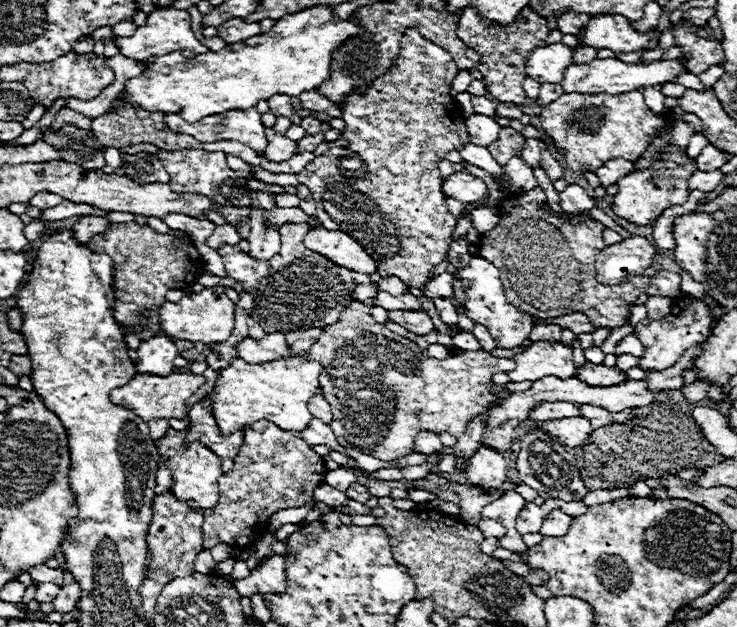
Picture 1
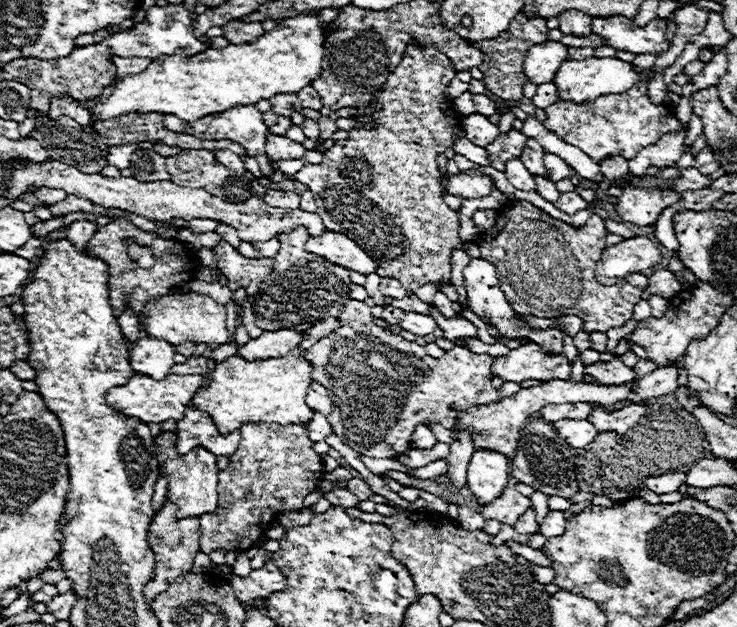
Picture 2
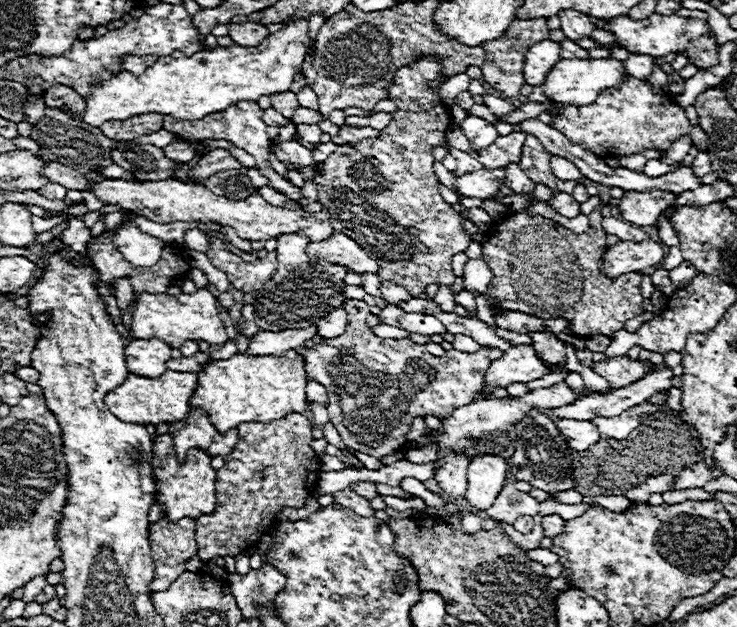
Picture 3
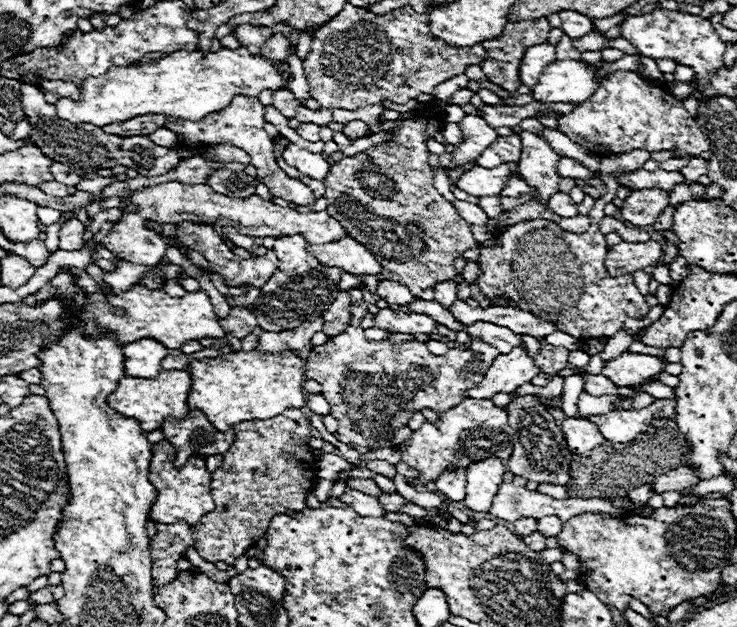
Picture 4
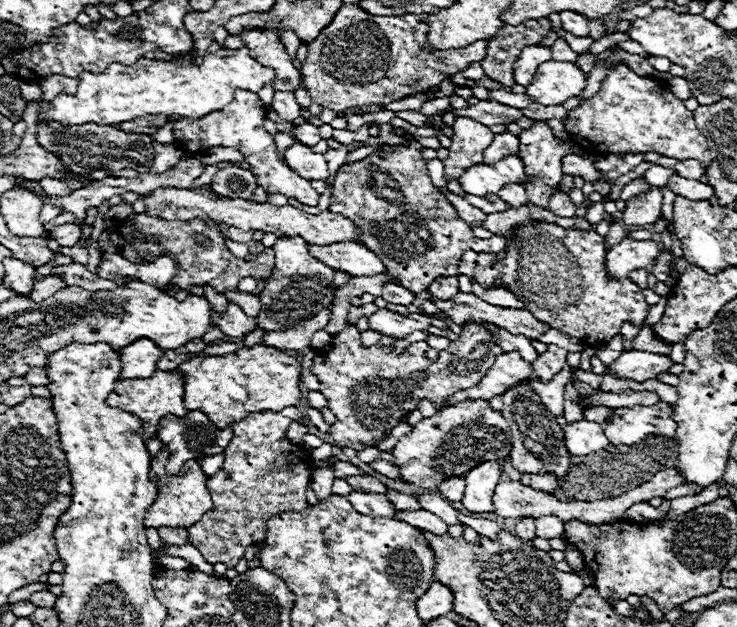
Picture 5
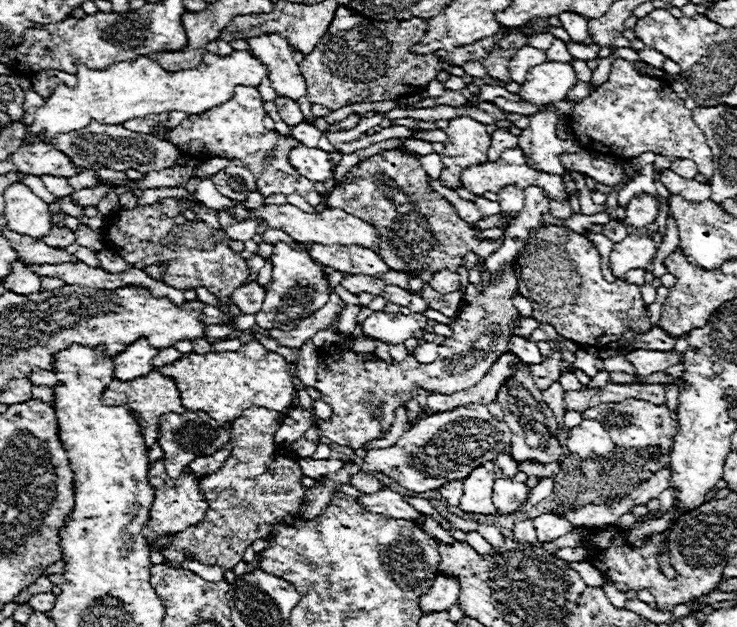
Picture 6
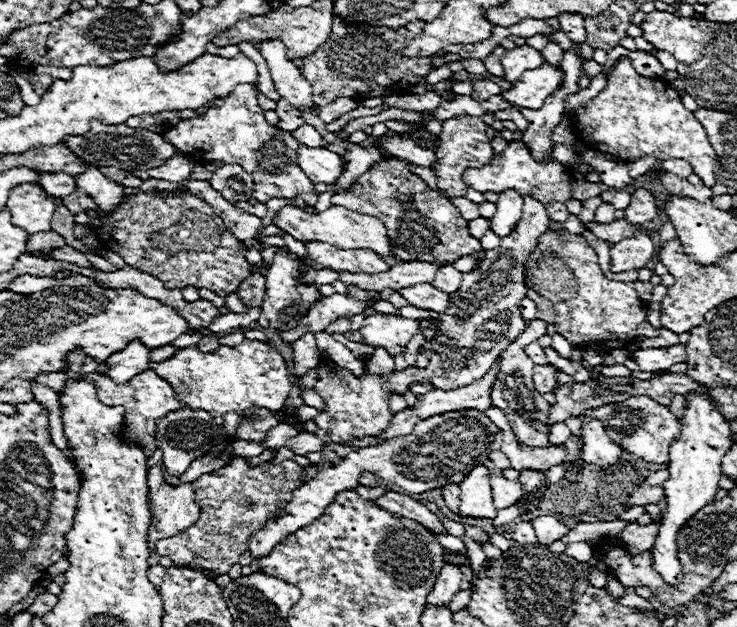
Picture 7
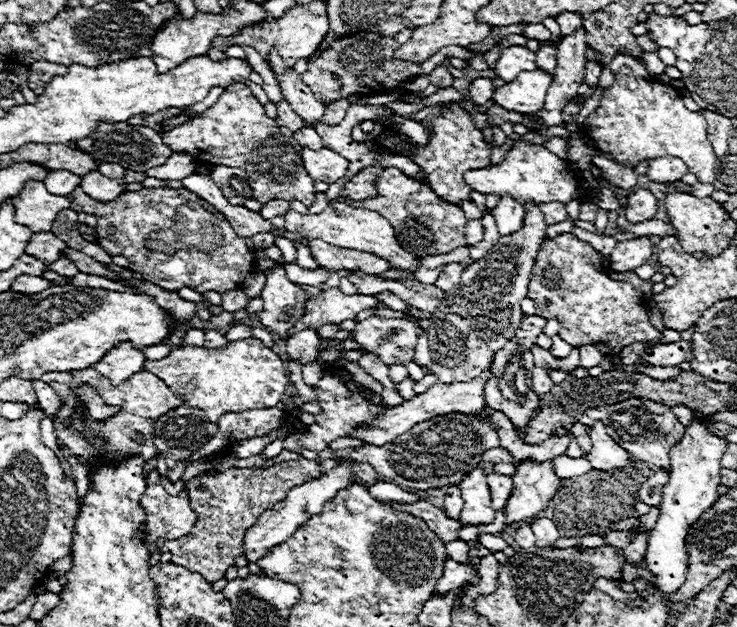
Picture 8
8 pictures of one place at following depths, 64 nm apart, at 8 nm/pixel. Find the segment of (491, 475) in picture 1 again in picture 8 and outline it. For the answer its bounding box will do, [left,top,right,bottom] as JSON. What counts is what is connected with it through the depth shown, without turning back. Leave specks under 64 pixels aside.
[458,470,496,526]

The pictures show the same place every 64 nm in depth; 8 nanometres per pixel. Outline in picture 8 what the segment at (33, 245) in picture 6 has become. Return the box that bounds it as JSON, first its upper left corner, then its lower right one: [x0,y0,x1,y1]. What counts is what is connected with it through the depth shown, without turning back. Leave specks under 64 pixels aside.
[64,250,120,280]

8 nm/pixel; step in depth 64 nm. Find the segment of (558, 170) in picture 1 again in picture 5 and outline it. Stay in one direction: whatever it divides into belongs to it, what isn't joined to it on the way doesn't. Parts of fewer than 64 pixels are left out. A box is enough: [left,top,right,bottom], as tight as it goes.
[562,154,602,182]

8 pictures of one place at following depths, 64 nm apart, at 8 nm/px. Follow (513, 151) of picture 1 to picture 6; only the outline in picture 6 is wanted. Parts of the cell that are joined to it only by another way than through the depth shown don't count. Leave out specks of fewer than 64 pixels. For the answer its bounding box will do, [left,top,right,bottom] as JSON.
[488,128,518,160]

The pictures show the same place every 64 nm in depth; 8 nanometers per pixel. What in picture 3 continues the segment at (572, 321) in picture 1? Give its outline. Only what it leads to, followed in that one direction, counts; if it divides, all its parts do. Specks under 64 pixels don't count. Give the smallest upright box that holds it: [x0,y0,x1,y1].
[494,310,572,334]

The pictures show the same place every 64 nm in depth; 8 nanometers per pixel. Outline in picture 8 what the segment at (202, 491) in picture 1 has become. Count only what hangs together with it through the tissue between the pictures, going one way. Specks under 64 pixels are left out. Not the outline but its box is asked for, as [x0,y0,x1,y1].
[140,490,196,552]

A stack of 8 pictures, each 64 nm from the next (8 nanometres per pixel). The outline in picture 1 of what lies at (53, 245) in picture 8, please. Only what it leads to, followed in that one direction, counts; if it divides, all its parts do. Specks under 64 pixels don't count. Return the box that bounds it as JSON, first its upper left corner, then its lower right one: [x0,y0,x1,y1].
[74,216,108,244]

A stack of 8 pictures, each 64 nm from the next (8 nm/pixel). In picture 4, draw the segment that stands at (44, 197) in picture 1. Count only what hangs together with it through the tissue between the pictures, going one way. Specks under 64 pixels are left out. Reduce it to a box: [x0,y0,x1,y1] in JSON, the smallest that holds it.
[38,180,68,198]

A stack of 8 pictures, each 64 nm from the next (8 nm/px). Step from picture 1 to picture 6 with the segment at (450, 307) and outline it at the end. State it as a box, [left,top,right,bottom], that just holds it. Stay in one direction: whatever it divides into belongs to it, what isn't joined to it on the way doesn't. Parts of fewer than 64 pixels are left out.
[430,270,460,294]

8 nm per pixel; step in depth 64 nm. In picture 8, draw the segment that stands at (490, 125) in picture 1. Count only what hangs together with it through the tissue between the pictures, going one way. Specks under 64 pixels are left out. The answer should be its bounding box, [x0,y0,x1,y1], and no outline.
[402,104,490,204]

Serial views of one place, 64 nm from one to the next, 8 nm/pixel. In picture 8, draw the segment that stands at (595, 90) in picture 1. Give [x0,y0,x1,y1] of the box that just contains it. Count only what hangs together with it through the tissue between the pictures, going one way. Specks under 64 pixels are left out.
[492,72,552,114]

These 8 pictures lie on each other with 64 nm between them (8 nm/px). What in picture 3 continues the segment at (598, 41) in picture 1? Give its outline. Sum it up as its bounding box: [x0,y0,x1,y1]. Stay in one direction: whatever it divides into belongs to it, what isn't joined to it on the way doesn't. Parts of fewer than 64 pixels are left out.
[596,14,720,70]

